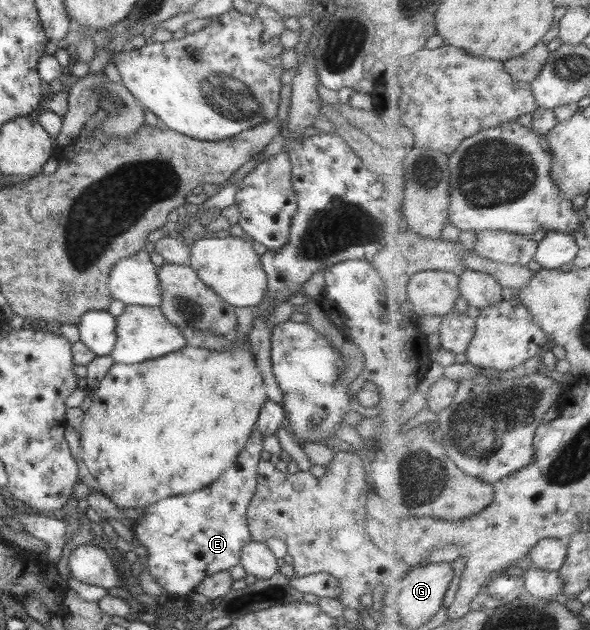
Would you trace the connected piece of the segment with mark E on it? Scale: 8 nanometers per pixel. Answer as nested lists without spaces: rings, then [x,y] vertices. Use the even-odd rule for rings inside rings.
[[[253,429],[234,465],[218,479],[202,490],[149,504],[134,520],[135,544],[147,551],[145,567],[161,590],[176,596],[192,594],[204,577],[239,564],[240,550],[251,541],[246,511],[257,483],[262,442],[263,437]]]

